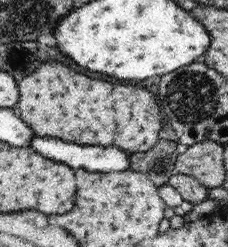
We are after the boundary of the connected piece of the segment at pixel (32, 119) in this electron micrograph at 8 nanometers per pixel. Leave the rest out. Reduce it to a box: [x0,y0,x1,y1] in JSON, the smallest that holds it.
[16,62,162,152]

